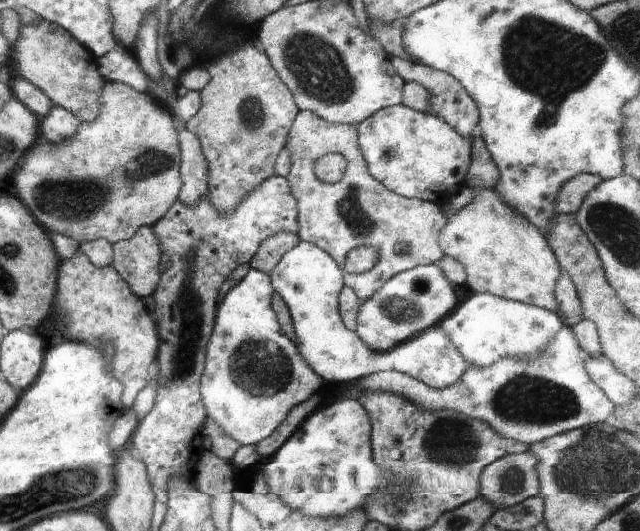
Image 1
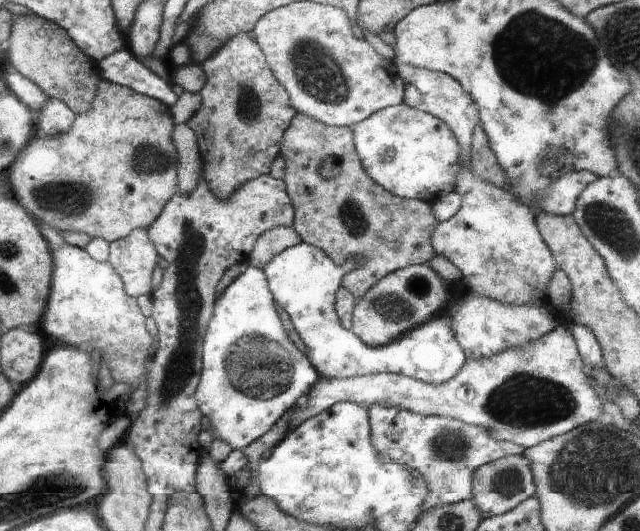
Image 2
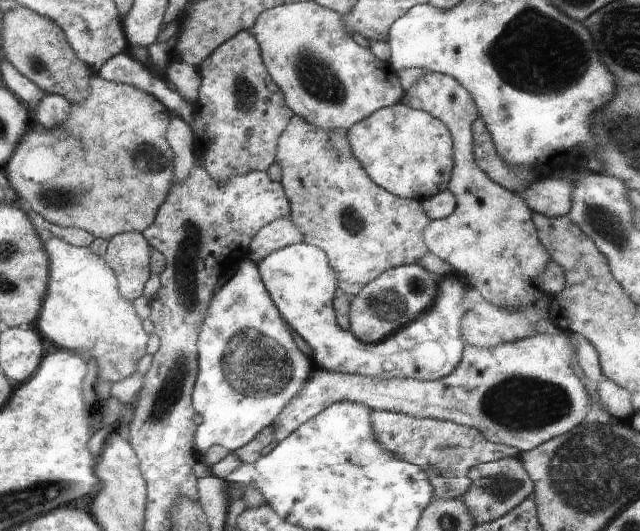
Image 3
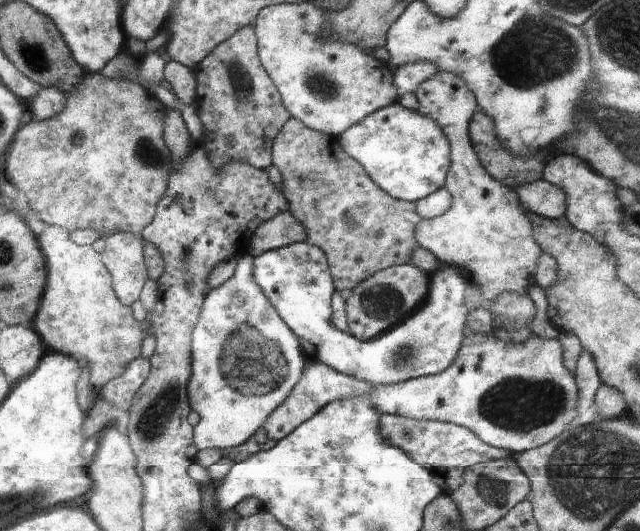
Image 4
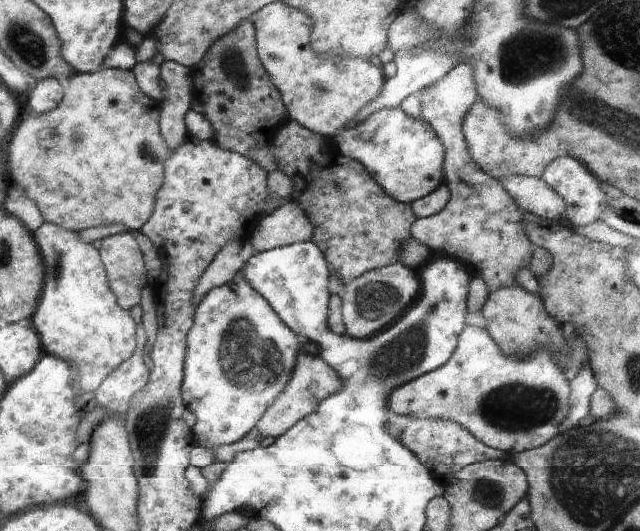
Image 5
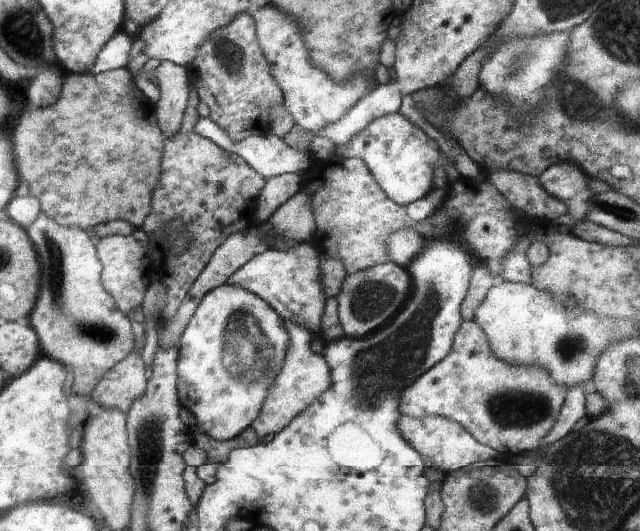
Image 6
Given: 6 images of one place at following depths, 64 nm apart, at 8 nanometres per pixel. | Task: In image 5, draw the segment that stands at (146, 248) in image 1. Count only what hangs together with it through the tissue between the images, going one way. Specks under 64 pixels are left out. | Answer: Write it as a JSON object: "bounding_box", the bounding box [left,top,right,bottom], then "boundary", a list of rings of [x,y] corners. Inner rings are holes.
{"bounding_box":[99,231,150,311],"boundary":[[[129,231],[109,235],[102,239],[99,254],[110,290],[116,295],[118,304],[130,311],[132,306],[140,304],[142,289],[150,283],[136,238]]]}

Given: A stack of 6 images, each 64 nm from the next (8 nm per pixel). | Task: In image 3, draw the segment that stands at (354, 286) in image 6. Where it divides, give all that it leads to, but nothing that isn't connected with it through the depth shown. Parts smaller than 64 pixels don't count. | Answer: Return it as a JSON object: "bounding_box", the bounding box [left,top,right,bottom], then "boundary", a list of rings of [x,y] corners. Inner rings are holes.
{"bounding_box":[350,263,438,344],"boundary":[[[418,263],[399,266],[380,274],[350,298],[350,331],[366,344],[382,342],[400,327],[412,322],[414,316],[417,317],[432,306],[436,280],[438,276]]]}

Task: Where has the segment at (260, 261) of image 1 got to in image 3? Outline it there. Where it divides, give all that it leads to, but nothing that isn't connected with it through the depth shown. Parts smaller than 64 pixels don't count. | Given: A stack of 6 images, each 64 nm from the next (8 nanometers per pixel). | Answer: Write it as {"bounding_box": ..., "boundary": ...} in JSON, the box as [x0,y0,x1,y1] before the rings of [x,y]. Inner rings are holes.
{"bounding_box":[248,216,304,264],"boundary":[[[291,216],[278,218],[278,220],[262,227],[262,230],[252,238],[248,258],[258,264],[260,260],[275,250],[301,243],[304,240],[304,235],[298,230],[298,226],[292,222]]]}

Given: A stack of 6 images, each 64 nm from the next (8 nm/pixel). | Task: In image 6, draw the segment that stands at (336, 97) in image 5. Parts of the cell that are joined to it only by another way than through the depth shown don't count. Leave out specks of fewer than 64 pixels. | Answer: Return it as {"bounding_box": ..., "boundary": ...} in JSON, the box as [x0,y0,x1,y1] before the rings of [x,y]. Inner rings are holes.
{"bounding_box":[252,6,379,132],"boundary":[[[263,6],[252,14],[252,18],[256,25],[258,46],[264,54],[266,64],[270,67],[270,74],[282,91],[283,103],[293,118],[293,124],[300,128],[310,132],[320,132],[322,128],[336,124],[379,85],[375,72],[371,73],[366,68],[356,70],[346,80],[336,81],[322,68],[312,66],[308,60],[306,44],[302,42],[300,28],[296,26],[296,20],[286,16],[284,12],[272,6]]]}

